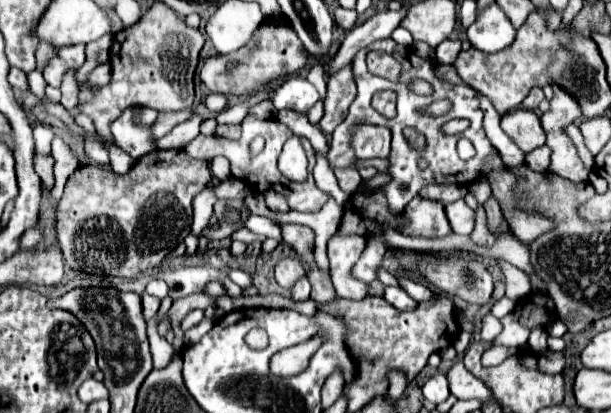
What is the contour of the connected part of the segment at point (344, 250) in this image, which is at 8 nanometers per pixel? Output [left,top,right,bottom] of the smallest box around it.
[328,234,368,300]

